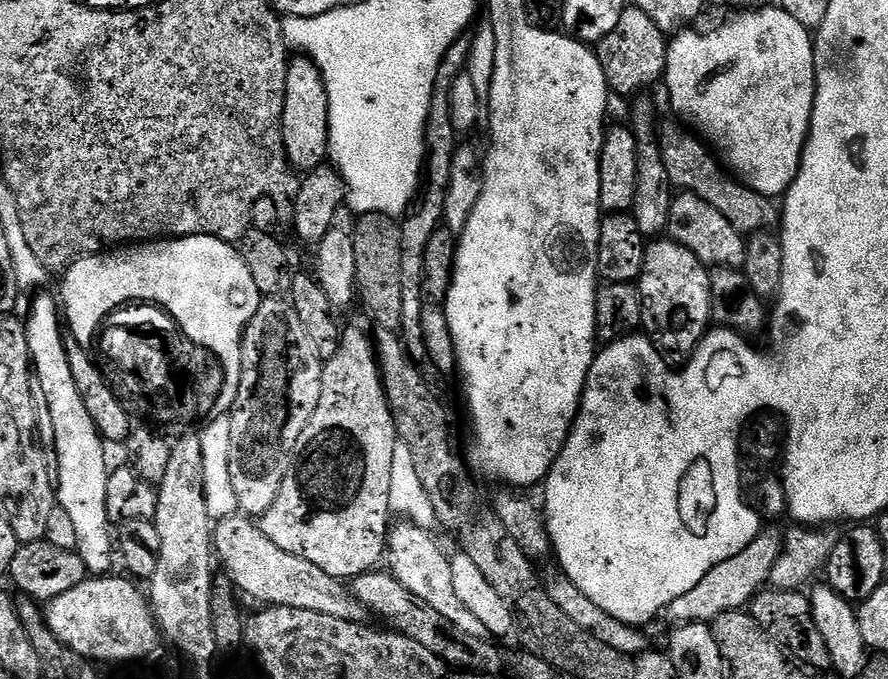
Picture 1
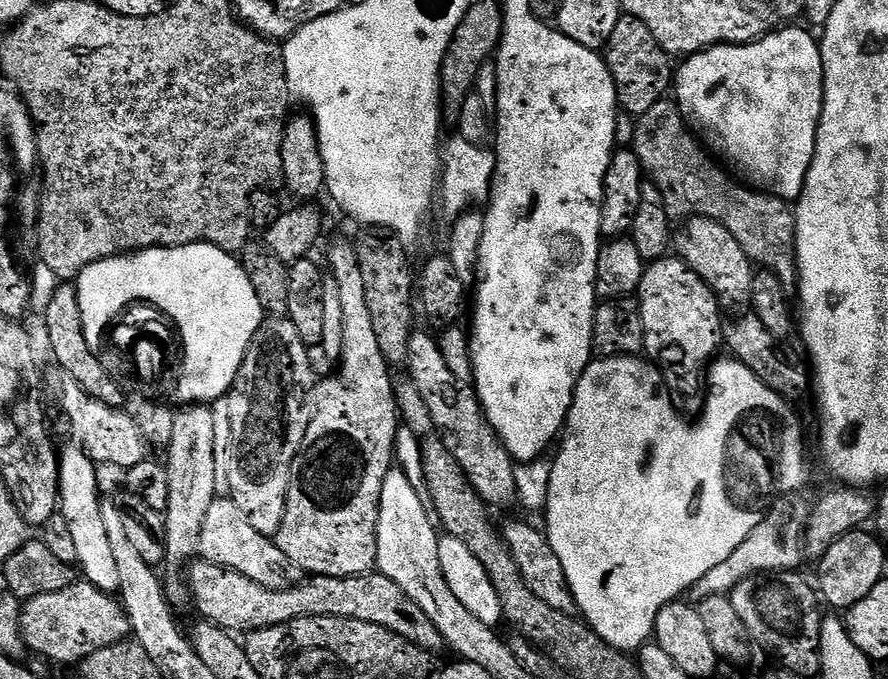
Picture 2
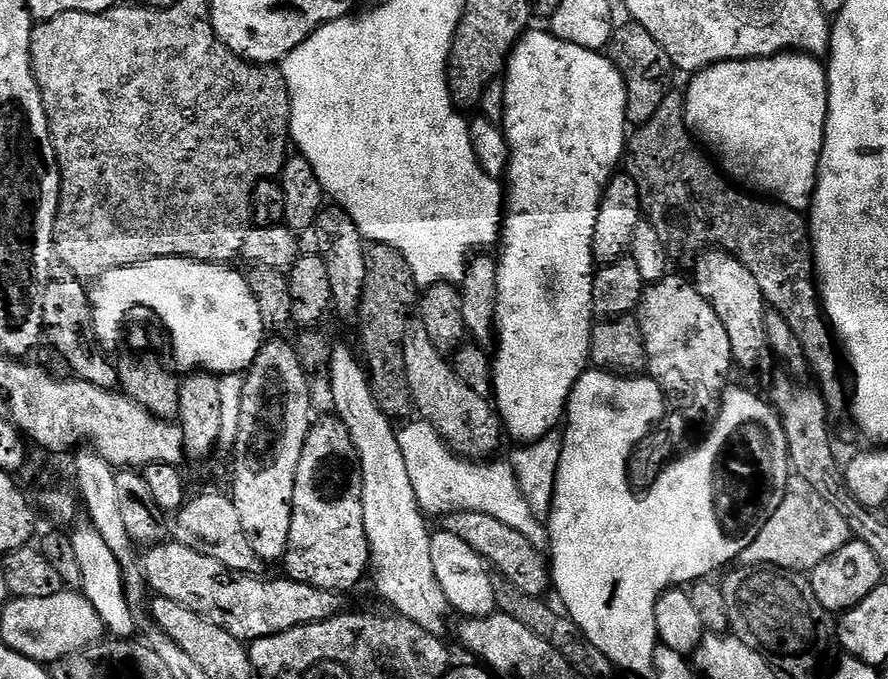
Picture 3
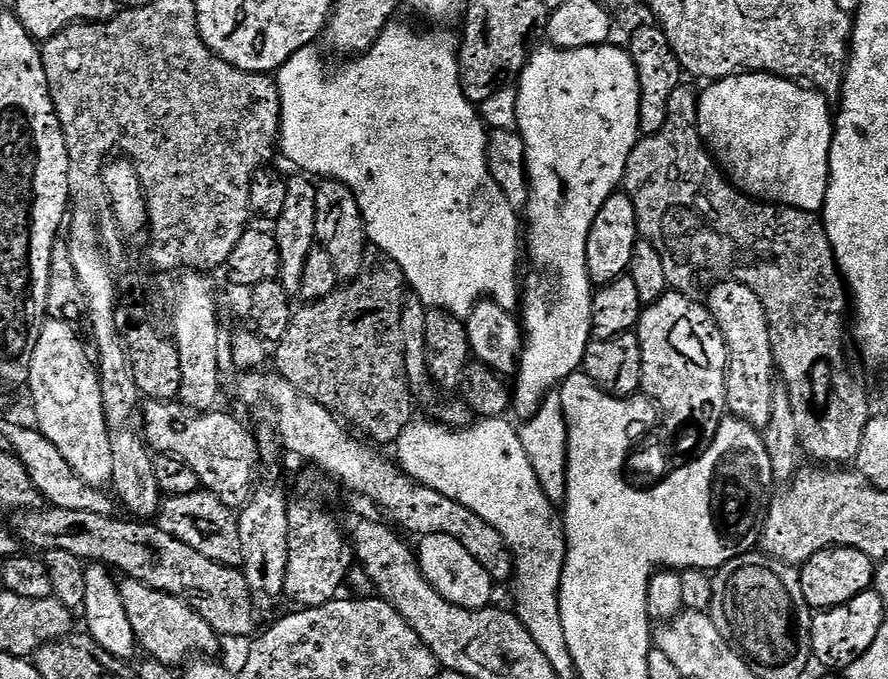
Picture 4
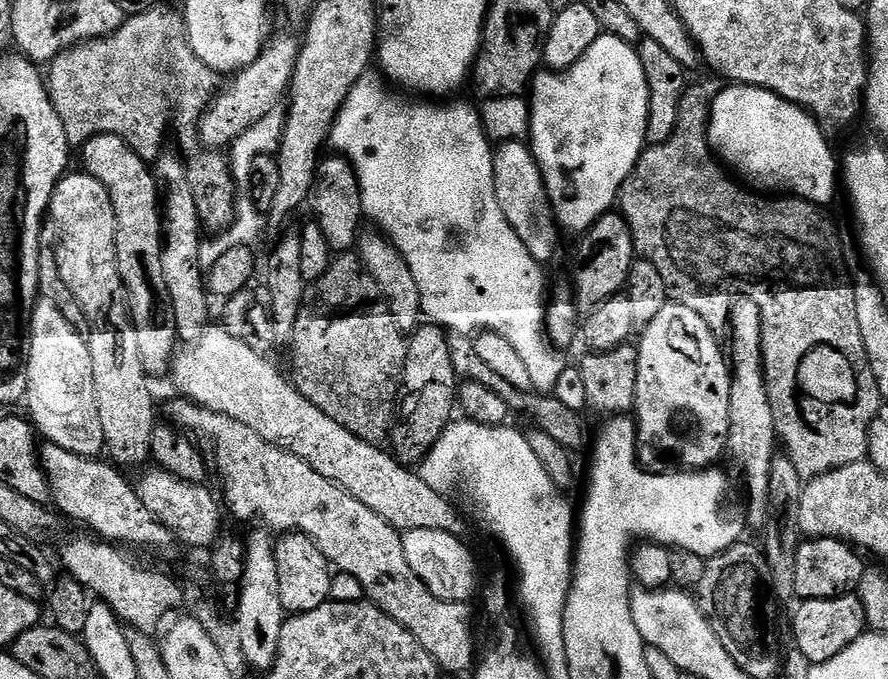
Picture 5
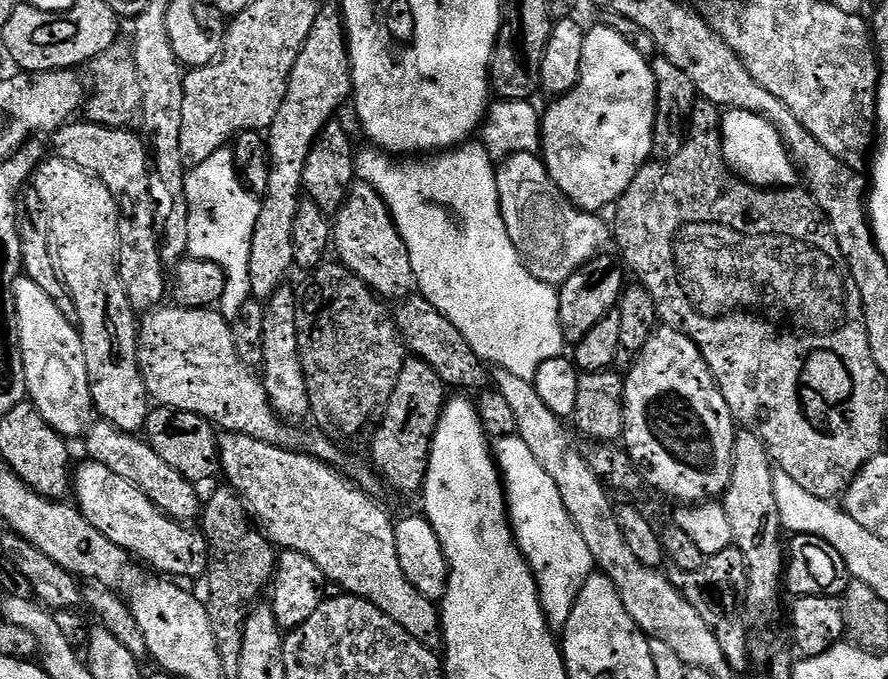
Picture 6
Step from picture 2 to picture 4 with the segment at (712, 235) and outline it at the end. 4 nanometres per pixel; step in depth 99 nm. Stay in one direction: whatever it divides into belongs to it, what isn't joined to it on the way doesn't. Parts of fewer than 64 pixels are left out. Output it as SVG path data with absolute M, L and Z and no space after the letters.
M722 280L707 289L706 307L714 318L728 351L727 411L747 422L753 429L763 430L771 418L771 398L774 391L772 376L777 375L776 359L772 353L766 310L750 290L750 286L733 280Z

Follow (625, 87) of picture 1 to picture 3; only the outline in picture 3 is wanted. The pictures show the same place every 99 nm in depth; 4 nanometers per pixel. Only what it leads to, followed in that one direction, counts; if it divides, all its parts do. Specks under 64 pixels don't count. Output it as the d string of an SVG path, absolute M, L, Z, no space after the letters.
M627 22L615 29L612 34L610 45L610 59L612 65L620 71L626 86L626 114L628 115L629 125L639 126L650 122L654 118L658 106L662 106L662 98L673 87L672 75L674 69L666 50L654 42L654 37L642 26L635 22Z

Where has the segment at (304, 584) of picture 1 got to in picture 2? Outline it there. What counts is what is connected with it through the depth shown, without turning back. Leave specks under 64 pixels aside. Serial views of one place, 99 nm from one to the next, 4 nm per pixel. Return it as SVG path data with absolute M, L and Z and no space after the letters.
M217 498L210 506L206 522L202 524L199 555L209 564L246 574L250 582L258 582L258 586L266 586L270 590L286 590L302 580L300 568L294 566L286 554L282 554L275 539L258 534L258 530L254 530L254 526L242 518L242 510L238 510L231 498Z

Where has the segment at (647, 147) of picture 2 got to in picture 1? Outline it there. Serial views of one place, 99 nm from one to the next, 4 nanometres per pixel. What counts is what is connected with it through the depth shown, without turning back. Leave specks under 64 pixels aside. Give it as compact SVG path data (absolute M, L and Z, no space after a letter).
M661 123L658 128L660 157L662 162L666 162L666 174L672 185L685 192L694 193L702 198L702 202L710 202L710 206L714 206L714 210L718 210L718 214L722 214L722 218L726 218L726 222L730 222L730 226L734 226L734 230L741 234L775 229L778 224L777 205L775 208L772 205L775 203L769 197L758 194L753 188L747 188L729 175L699 135L693 134L683 123L675 123Z

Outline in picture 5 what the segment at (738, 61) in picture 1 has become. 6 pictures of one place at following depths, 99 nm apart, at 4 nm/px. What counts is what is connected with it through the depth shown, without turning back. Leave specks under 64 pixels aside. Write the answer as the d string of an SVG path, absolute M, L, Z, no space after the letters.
M732 84L724 87L728 88L713 95L712 113L708 115L708 143L712 145L713 153L745 185L751 186L757 193L779 194L784 198L808 200L811 204L828 206L836 196L838 156L836 160L831 146L828 145L829 137L825 129L816 123L816 119L810 113L797 108L789 100L783 100L770 90L755 88L749 84Z

